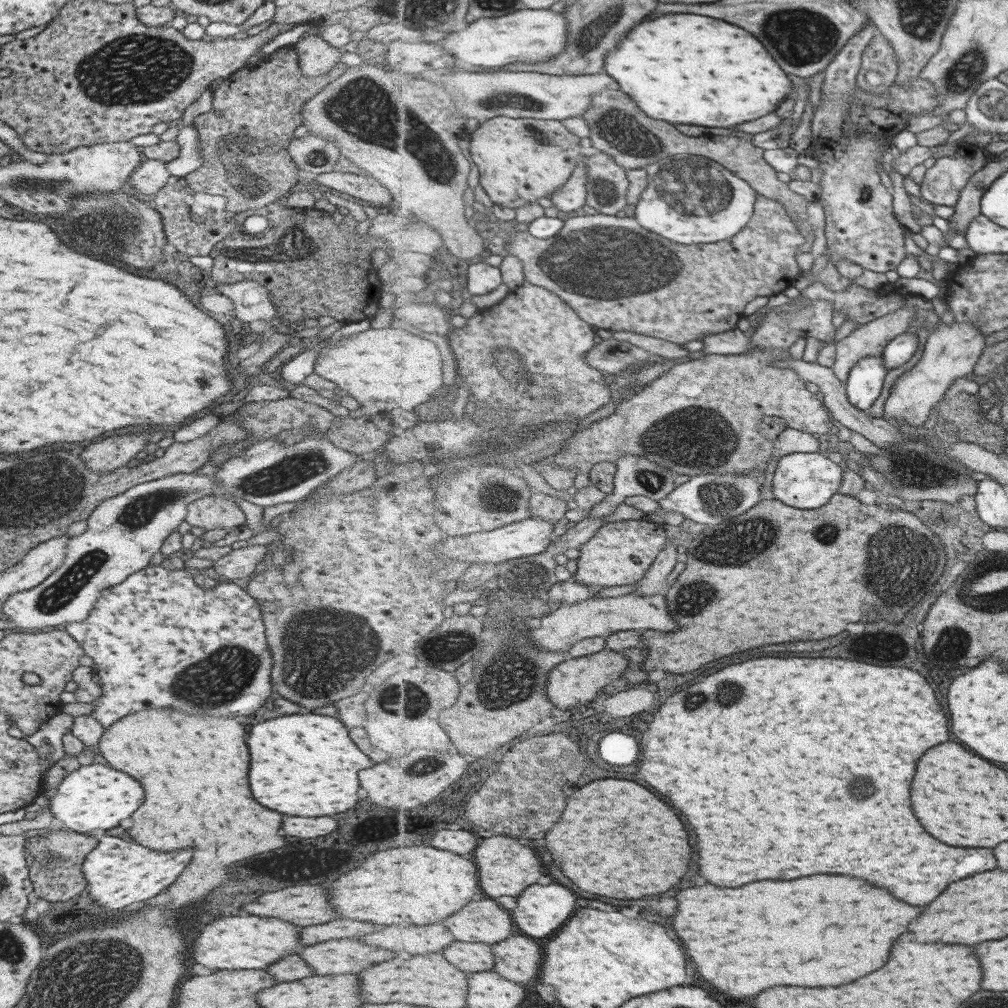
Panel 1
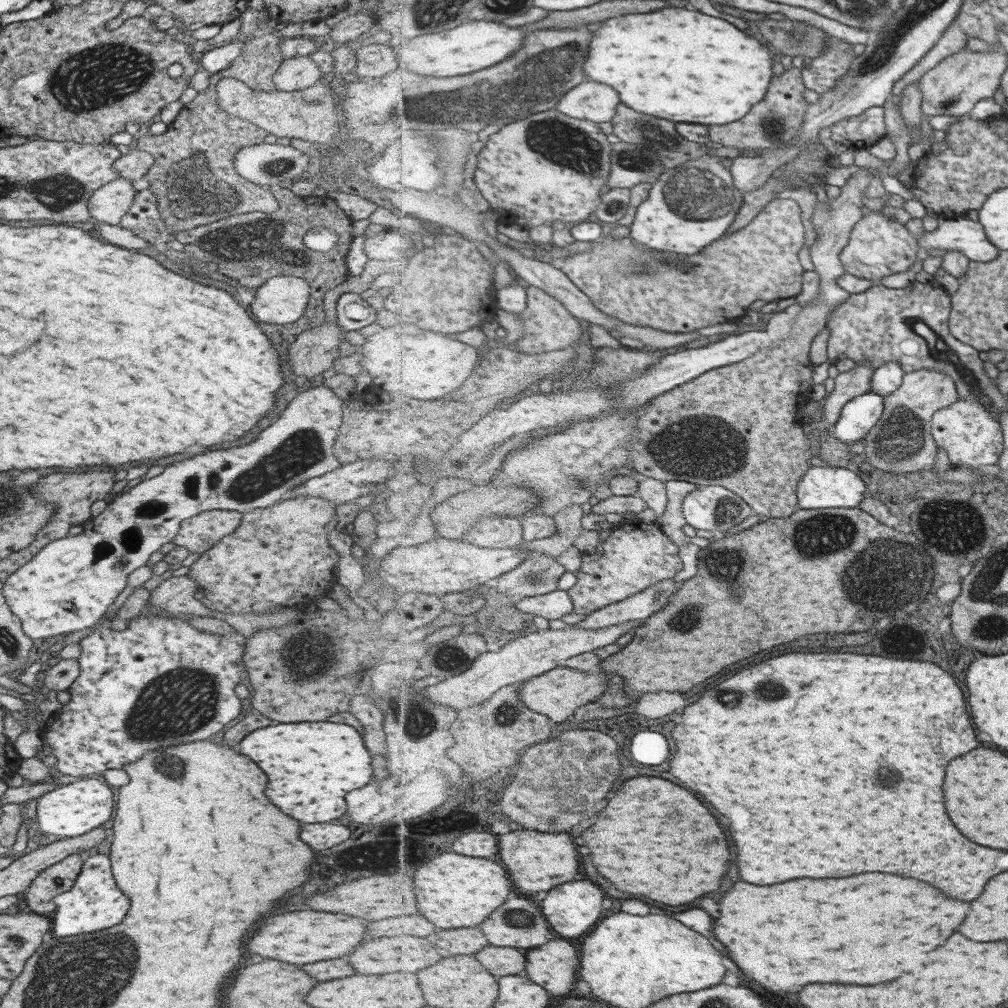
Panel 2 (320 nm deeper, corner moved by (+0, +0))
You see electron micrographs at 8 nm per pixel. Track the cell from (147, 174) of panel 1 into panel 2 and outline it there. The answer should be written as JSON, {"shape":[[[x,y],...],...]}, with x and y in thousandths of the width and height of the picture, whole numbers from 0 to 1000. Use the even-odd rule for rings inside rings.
{"shape":[[[116,176],[93,188],[87,196],[87,214],[90,219],[117,222],[135,191],[130,179]]]}

